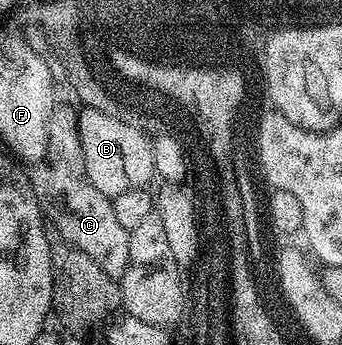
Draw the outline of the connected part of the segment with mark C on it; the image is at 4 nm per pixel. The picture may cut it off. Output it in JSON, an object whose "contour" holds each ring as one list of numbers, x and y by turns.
{"contour":[[72,126,61,127,58,131,56,128,55,137,50,138,44,159,32,171,31,198,37,204,44,222,61,234,58,235,60,242,69,243,91,257,91,261,98,263,107,277,120,280,122,273,131,266,127,253,129,233,115,218,112,198,99,193,99,189,95,189,95,185,91,185,85,176,81,146]]}

